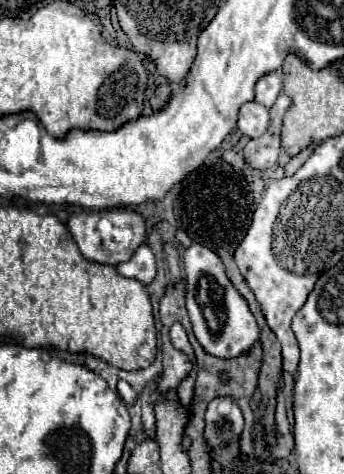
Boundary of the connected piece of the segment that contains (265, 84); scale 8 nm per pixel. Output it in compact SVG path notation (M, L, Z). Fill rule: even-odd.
M280 72L264 74L264 78L260 78L260 82L256 82L256 102L270 108L276 102L280 90L282 90Z

